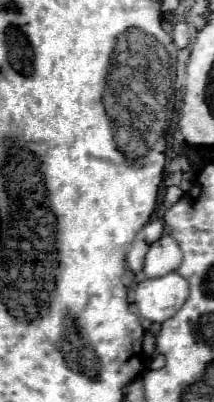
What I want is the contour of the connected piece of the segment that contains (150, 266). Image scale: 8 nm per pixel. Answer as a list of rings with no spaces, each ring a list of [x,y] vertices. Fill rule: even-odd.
[[[163,235],[159,241],[155,241],[147,255],[145,255],[145,265],[143,273],[153,279],[153,277],[163,277],[171,271],[177,271],[183,255],[177,245],[177,241],[171,235]]]

